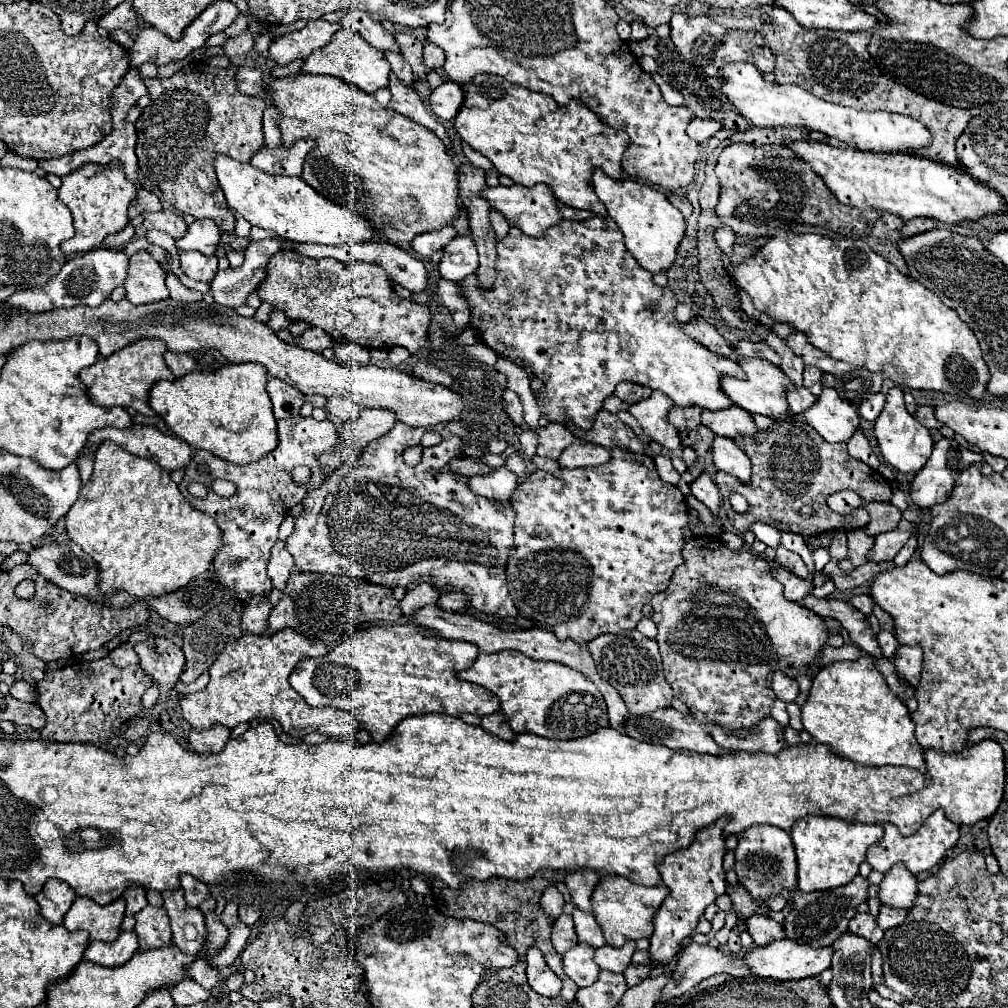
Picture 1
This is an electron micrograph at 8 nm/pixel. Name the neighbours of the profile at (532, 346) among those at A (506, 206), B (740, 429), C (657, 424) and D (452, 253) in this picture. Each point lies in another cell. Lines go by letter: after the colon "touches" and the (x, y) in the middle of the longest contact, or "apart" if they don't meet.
A: touches (533, 235)
B: touches (717, 410)
C: touches (664, 395)
D: touches (466, 277)

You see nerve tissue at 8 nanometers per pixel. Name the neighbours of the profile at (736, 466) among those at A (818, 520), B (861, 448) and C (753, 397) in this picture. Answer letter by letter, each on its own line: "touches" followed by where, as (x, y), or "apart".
A: touches (748, 459)
B: apart
C: apart

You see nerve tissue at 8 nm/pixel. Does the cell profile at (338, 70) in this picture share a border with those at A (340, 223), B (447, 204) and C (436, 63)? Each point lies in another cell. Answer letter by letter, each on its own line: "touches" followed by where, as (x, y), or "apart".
A: apart
B: touches (340, 79)
C: apart

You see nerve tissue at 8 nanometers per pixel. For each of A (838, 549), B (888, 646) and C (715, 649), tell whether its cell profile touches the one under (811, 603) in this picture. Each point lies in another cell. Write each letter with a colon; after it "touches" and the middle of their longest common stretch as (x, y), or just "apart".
A: apart
B: touches (878, 645)
C: touches (810, 610)

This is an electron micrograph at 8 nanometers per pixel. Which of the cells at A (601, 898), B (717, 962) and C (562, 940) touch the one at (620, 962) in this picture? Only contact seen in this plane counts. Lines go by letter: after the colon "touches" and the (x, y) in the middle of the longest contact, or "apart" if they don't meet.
A: touches (621, 945)
B: apart
C: apart

